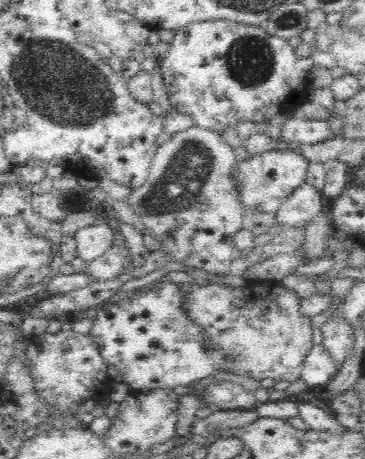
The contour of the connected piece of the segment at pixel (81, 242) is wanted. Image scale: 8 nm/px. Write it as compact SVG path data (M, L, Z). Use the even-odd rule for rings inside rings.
M111 222L82 226L76 229L73 238L76 243L77 262L86 262L102 256L112 246L116 227Z

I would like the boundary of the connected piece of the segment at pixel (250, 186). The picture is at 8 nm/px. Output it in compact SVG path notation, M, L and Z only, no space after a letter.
M275 136L264 139L261 147L242 154L238 162L240 181L242 181L242 202L246 208L258 208L265 212L280 209L284 201L302 184L315 177L315 169L299 154L286 152Z

